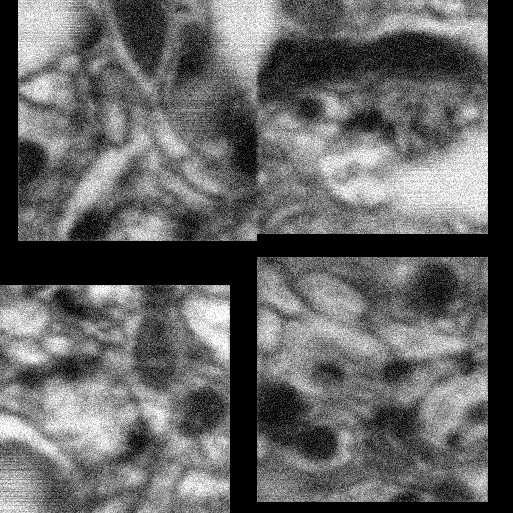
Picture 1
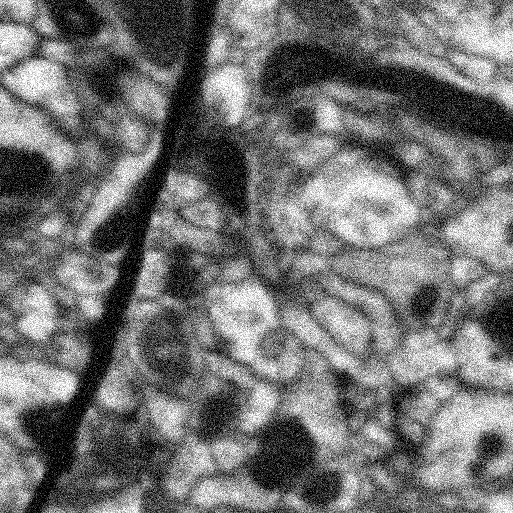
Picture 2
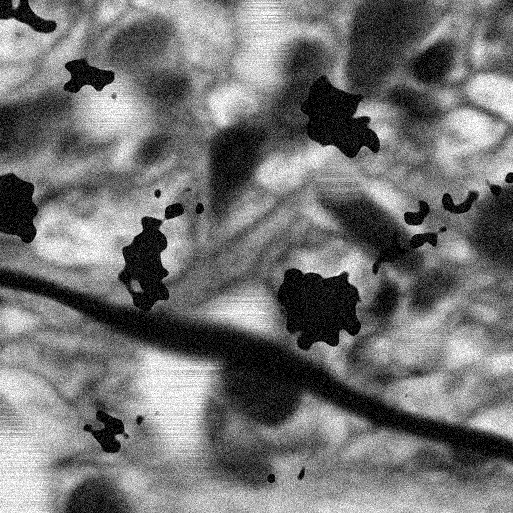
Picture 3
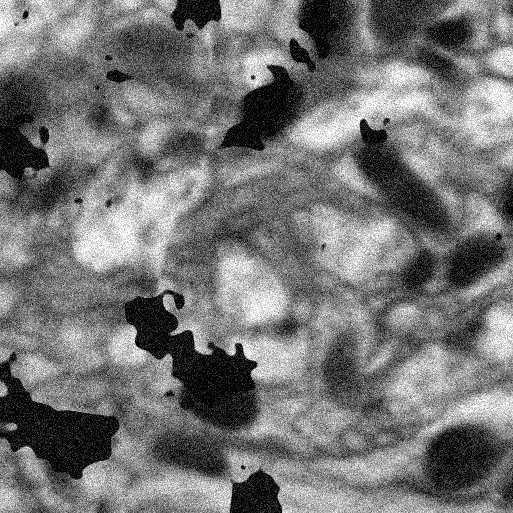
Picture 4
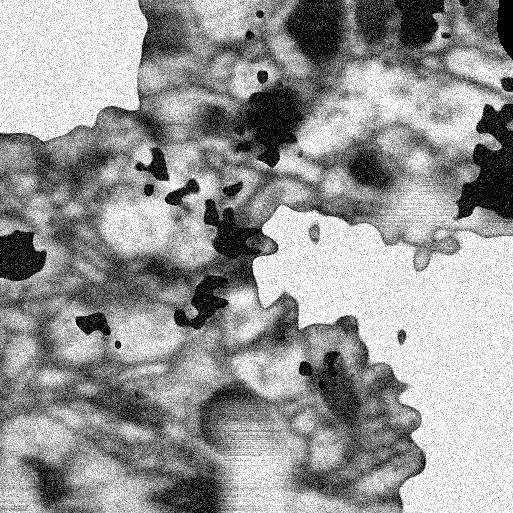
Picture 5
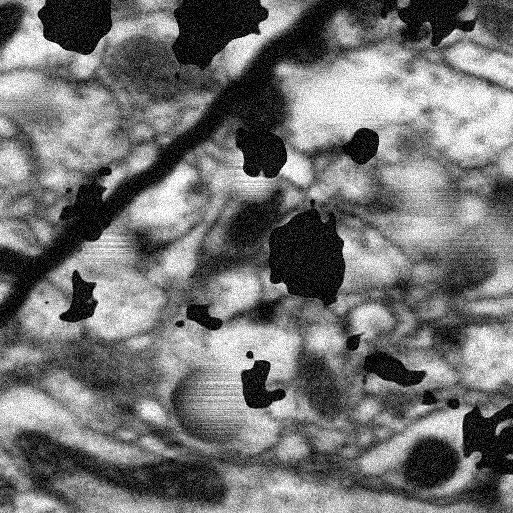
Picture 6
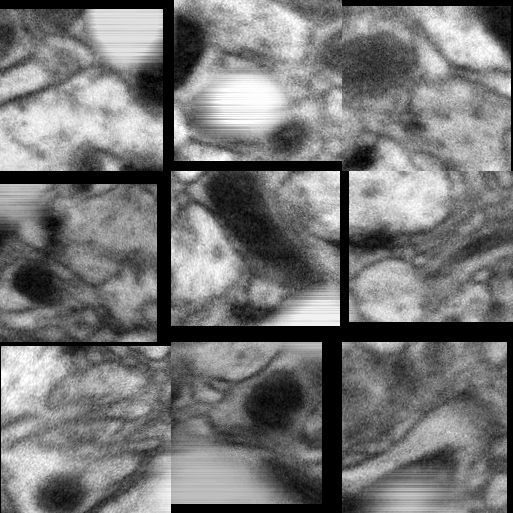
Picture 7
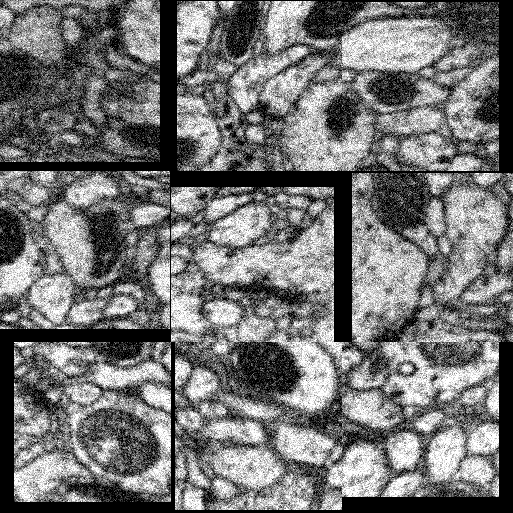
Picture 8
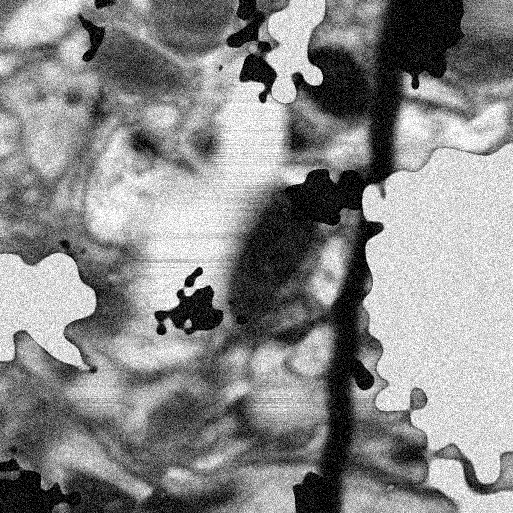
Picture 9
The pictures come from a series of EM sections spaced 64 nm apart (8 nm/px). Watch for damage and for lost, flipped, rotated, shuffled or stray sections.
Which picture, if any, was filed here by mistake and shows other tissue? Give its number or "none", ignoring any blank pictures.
8

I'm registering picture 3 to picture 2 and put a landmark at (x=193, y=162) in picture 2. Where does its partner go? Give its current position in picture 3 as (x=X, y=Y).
(x=269, y=149)

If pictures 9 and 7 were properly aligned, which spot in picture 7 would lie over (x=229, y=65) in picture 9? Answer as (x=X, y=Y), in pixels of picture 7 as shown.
(x=272, y=32)

